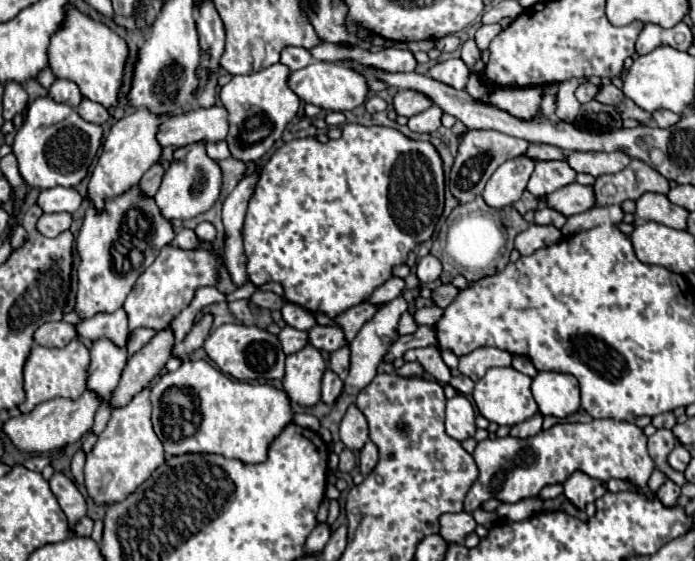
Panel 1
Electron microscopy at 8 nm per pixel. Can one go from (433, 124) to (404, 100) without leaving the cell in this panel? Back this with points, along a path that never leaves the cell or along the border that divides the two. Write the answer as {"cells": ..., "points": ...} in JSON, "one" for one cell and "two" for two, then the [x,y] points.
{"cells":"two","points":[[409,118],[417,115],[417,113],[421,113],[421,111],[425,111],[425,109],[434,104]]}

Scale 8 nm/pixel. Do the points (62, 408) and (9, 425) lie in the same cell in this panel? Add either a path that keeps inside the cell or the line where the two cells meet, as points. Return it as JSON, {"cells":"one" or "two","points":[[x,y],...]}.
{"cells":"one","points":[[35,427]]}

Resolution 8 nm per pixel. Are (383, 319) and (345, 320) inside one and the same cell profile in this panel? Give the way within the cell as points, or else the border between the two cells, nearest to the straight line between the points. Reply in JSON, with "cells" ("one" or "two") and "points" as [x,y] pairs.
{"cells":"two","points":[[349,346],[361,330],[361,327],[367,321],[370,321],[383,305]]}

